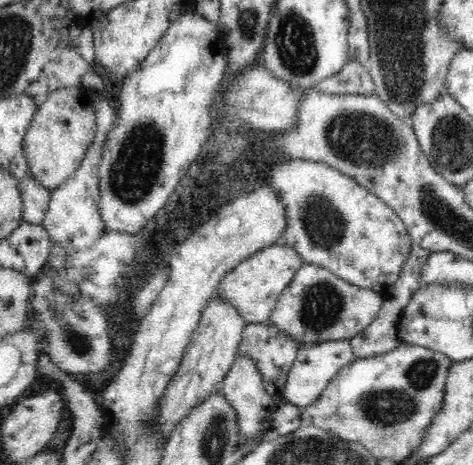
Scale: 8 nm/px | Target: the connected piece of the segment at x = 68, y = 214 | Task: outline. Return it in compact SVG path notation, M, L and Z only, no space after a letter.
M85 88L82 89L94 107L94 123L97 126L95 139L93 139L89 151L85 153L81 165L73 172L73 175L65 183L51 191L48 210L45 219L41 223L49 232L53 241L57 241L61 246L73 250L88 248L101 237L103 232L107 231L98 210L100 200L99 165L106 147L107 135L109 135L109 131L113 131L113 125L115 125L115 119L117 119L117 110L105 95L101 92L86 92Z

